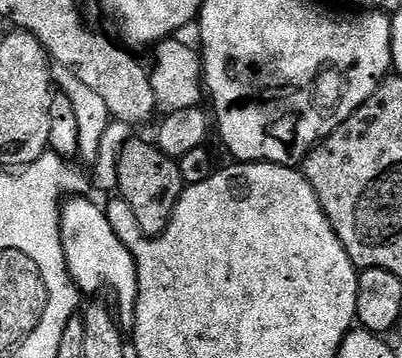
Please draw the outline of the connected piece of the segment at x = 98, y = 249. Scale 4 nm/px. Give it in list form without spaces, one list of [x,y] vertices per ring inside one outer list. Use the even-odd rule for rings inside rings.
[[[71,196],[62,203],[59,231],[61,244],[65,248],[65,264],[71,279],[84,295],[99,296],[102,290],[112,290],[118,321],[130,323],[135,317],[135,301],[139,291],[135,257],[127,251],[125,244],[121,244],[121,240],[117,240],[117,232],[113,232],[113,224],[109,224],[106,209],[89,199],[87,196]]]

